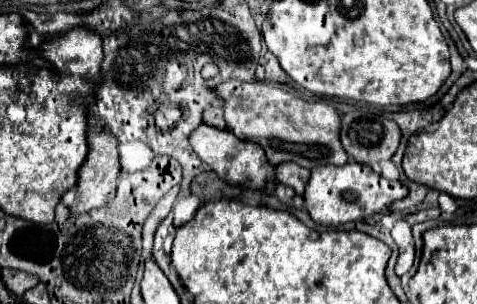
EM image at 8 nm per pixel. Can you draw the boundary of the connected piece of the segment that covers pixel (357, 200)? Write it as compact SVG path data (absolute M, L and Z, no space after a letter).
M345 163L345 165L323 165L311 171L311 179L305 189L305 209L309 211L311 219L319 225L341 225L347 221L359 221L367 215L381 213L393 201L403 199L409 193L405 185L399 181L387 181L385 177L377 175L371 167L359 163Z

